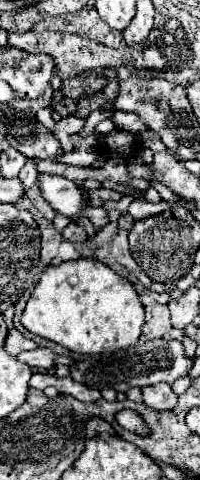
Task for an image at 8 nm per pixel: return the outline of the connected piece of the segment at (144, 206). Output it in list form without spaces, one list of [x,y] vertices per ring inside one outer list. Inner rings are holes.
[[[135,199],[131,205],[129,205],[129,209],[127,209],[127,213],[135,219],[135,221],[139,221],[139,219],[145,219],[145,217],[153,217],[153,215],[159,215],[159,213],[163,213],[163,211],[167,211],[167,209],[171,209],[171,205],[167,203],[167,201],[159,201],[159,203],[149,203],[149,201],[145,201],[145,199]]]

